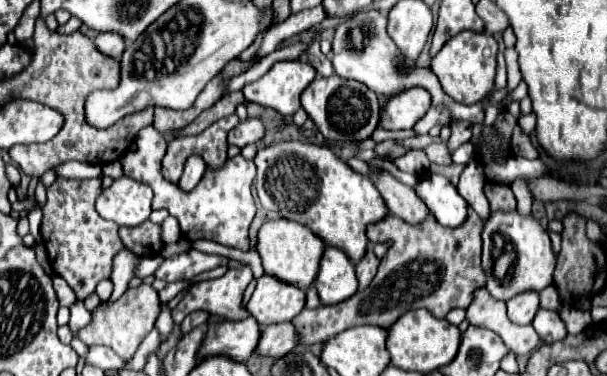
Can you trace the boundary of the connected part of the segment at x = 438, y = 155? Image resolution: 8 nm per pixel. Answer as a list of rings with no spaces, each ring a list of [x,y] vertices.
[[[432,142],[430,146],[426,146],[426,148],[422,148],[422,150],[424,150],[424,154],[428,156],[428,160],[434,162],[434,164],[450,164],[450,162],[452,162],[444,144]]]

